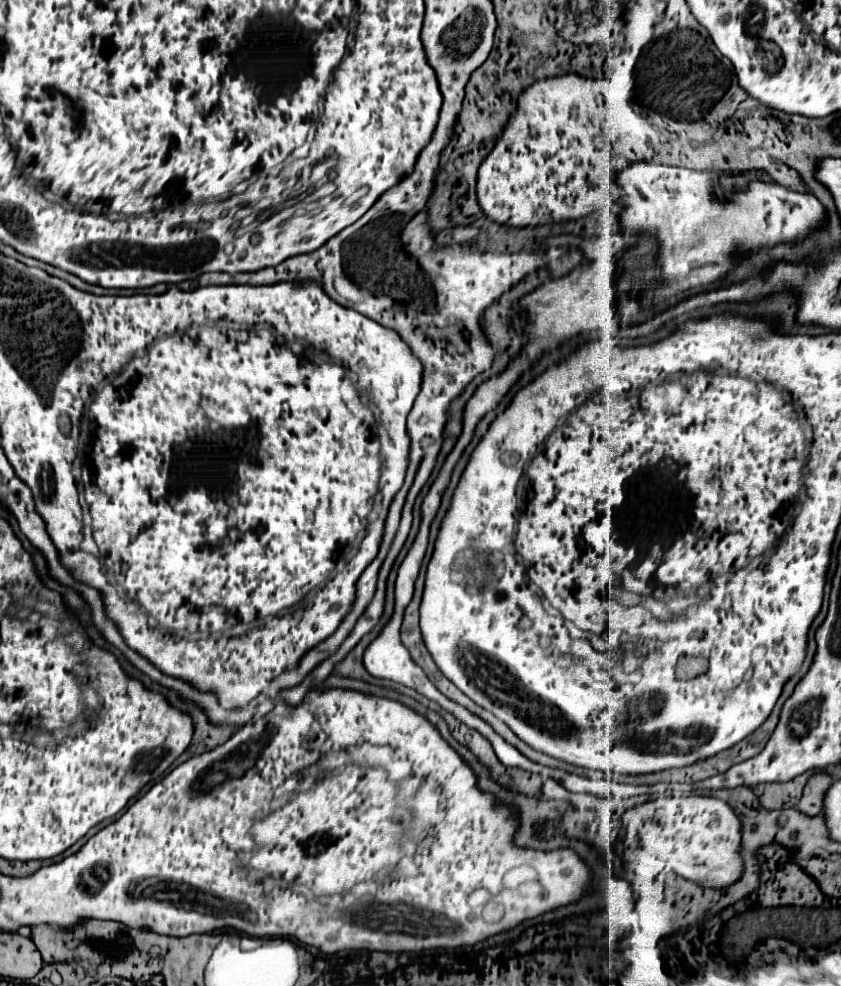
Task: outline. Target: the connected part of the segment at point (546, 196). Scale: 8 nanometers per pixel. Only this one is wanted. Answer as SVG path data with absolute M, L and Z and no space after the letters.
M575 73L541 79L523 91L523 95L519 95L515 115L511 115L507 127L503 127L503 135L499 135L499 143L495 143L491 155L487 155L479 167L475 191L483 213L495 223L523 229L571 221L593 211L611 209L623 193L617 185L619 163L615 163L611 143L607 143L607 123L603 123L607 115L601 115L605 107L607 97L605 101L601 99L601 93L595 89L595 79Z

